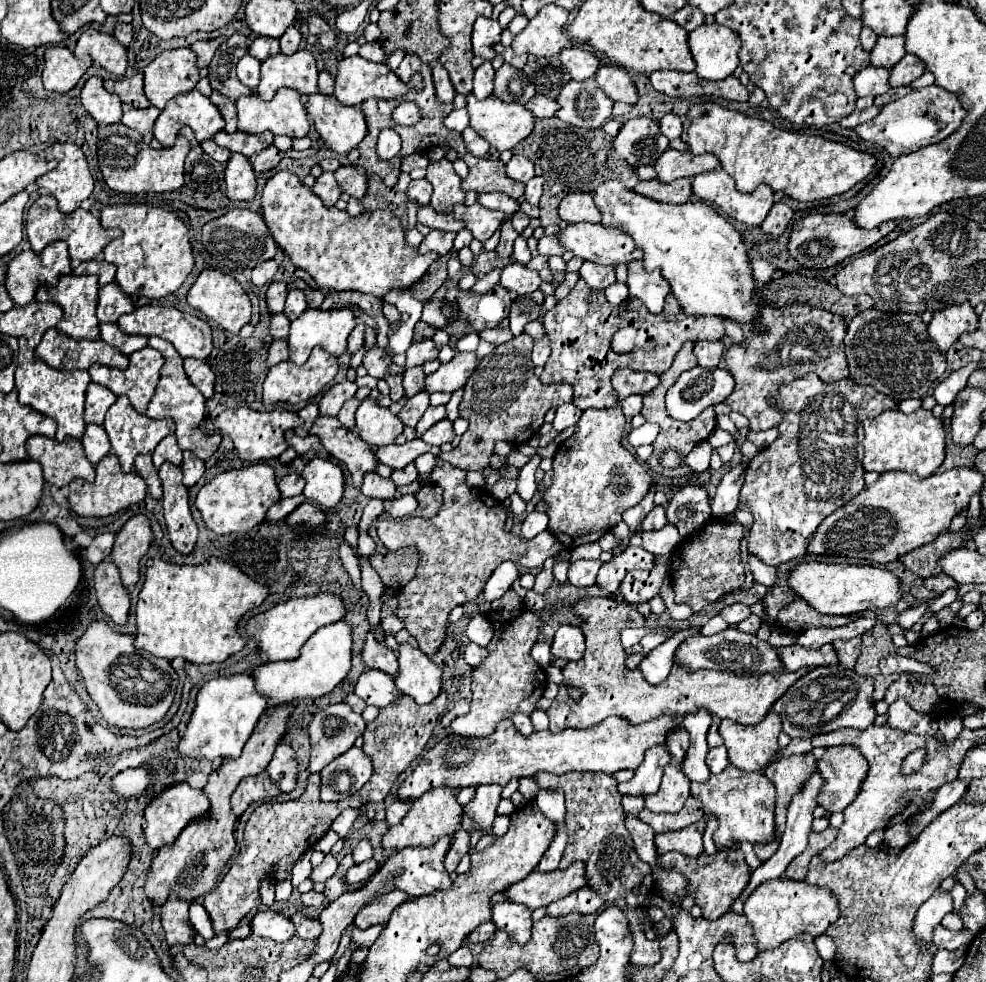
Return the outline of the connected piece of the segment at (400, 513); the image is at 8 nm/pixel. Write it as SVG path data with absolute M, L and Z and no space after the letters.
M405 494L399 500L387 500L385 502L385 512L391 518L405 518L417 508L417 498L413 494Z

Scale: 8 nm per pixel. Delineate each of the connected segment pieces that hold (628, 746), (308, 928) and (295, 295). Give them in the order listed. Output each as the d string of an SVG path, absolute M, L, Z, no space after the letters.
M665 714L661 718L649 720L639 726L625 722L625 718L609 716L597 726L585 730L567 728L559 734L553 734L551 730L541 730L541 732L533 732L531 736L523 736L509 720L499 722L497 730L485 738L461 738L449 734L421 756L415 770L399 786L397 798L413 802L421 798L423 792L439 786L463 788L463 786L481 786L493 782L499 786L507 786L511 778L531 778L537 772L565 774L571 770L579 770L579 772L591 770L591 772L613 774L625 768L635 770L643 760L643 752L651 746L663 746L667 742L667 732L675 730L677 726L679 726L677 718Z
M295 914L295 916L291 916L291 922L297 928L297 934L295 936L299 936L303 940L317 940L321 936L321 930L323 928L321 928L321 922L319 920L307 918L303 914Z
M291 288L289 290L289 294L287 294L287 302L285 302L285 316L289 318L289 320L295 320L295 318L299 318L303 312L307 310L307 302L305 302L305 296L303 296L303 292L301 290L297 290L297 288Z

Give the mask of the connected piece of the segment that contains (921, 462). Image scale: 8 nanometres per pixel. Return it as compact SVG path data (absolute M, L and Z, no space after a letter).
M919 408L911 414L903 414L901 410L887 410L879 416L865 420L865 458L863 468L875 472L889 472L889 470L903 470L903 472L917 472L921 478L927 478L937 472L945 458L945 428L939 418L931 414L931 410Z

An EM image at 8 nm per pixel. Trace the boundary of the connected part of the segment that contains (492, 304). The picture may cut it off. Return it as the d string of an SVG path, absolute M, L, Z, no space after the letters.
M497 284L497 288L485 294L469 294L465 290L459 290L457 304L471 326L481 332L485 328L497 328L501 320L509 316L511 298L509 292Z

